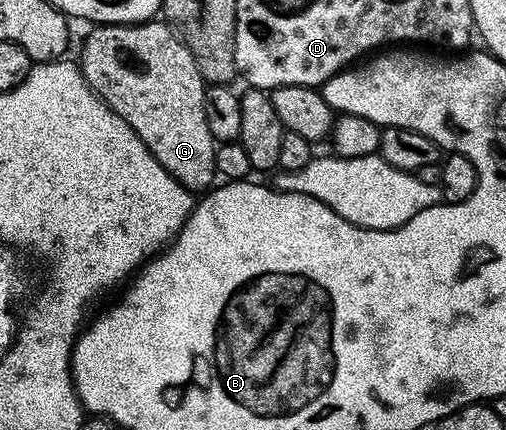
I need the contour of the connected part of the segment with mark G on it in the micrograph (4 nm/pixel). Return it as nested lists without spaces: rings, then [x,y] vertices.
[[[157,18],[146,20],[144,24],[103,24],[92,31],[81,48],[79,59],[81,73],[91,90],[112,112],[119,114],[135,134],[139,134],[147,150],[155,154],[159,166],[163,166],[169,176],[178,180],[190,193],[204,193],[217,176],[215,154],[218,141],[214,140],[211,129],[207,127],[207,113],[203,111],[207,85],[195,66],[191,50],[187,50],[181,37],[168,23]]]

